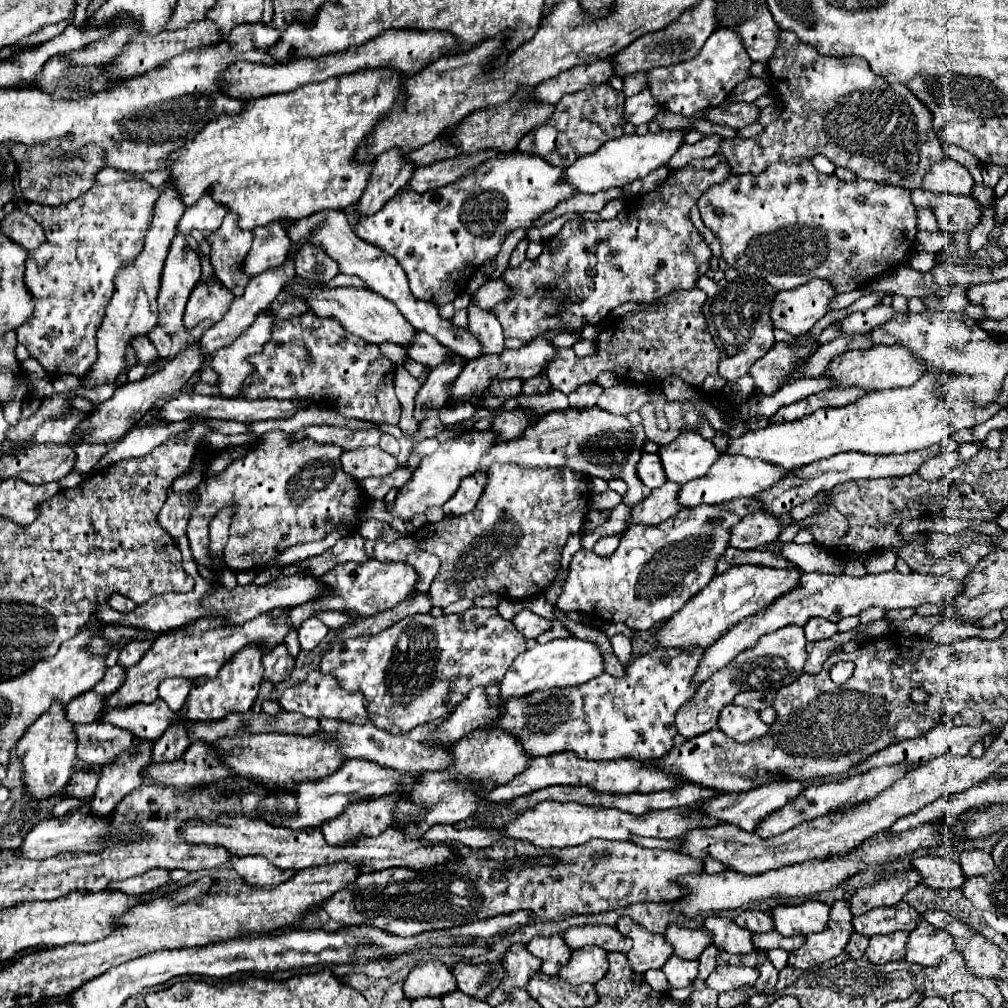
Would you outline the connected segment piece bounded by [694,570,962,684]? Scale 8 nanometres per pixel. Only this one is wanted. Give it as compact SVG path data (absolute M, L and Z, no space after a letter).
M896 570L882 572L882 574L866 574L862 578L846 576L846 574L804 574L802 576L802 590L792 590L786 598L778 598L778 602L770 610L762 610L754 618L744 618L736 626L732 626L726 634L722 634L702 656L698 666L698 674L694 676L696 684L704 684L712 674L726 668L740 652L758 644L760 636L770 634L784 626L804 626L810 618L826 618L830 622L838 622L846 616L858 616L862 610L878 606L884 610L892 608L918 608L920 604L942 604L950 598L962 594L962 580L954 580L948 576L932 576L932 574L900 574Z

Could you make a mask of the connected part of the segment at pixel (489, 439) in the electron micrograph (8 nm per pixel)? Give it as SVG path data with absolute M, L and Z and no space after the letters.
M490 430L464 432L456 438L442 442L434 454L422 458L422 462L414 470L414 478L410 478L410 482L398 490L394 504L386 506L386 512L394 514L402 520L412 520L416 514L424 514L432 506L442 506L446 500L450 500L454 490L458 490L458 482L462 478L476 474L482 454L486 454L486 450L490 450L490 446L494 446L496 442L498 442L498 438Z

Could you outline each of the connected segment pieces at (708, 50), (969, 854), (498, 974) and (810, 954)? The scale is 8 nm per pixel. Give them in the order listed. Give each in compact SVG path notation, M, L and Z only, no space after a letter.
M716 30L710 34L710 38L706 40L706 44L698 52L698 56L694 56L694 60L674 64L674 70L672 68L654 68L648 74L650 92L660 102L662 108L666 108L674 114L692 116L706 108L720 106L728 98L728 94L734 90L734 86L748 78L750 66L752 66L752 62L750 62L750 58L746 58L746 50L742 50L742 42L738 42L738 34L734 34L734 30Z
M986 850L960 852L960 866L964 876L984 876L994 868L994 860Z
M458 962L452 968L452 974L456 978L458 990L462 990L464 994L470 994L472 998L486 1000L486 994L490 994L490 990L494 990L494 986L502 982L504 968L500 962L488 962L488 964L476 964L476 966Z
M836 900L830 908L826 930L818 934L808 934L802 948L790 952L788 966L808 970L830 958L836 958L850 940L850 934L854 932L852 918L854 916L850 912L850 904L846 900Z

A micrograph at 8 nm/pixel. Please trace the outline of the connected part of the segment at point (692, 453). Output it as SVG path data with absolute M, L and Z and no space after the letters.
M684 432L674 442L662 446L658 456L662 460L666 478L678 484L686 484L706 476L720 454L710 440L704 440L694 432Z

